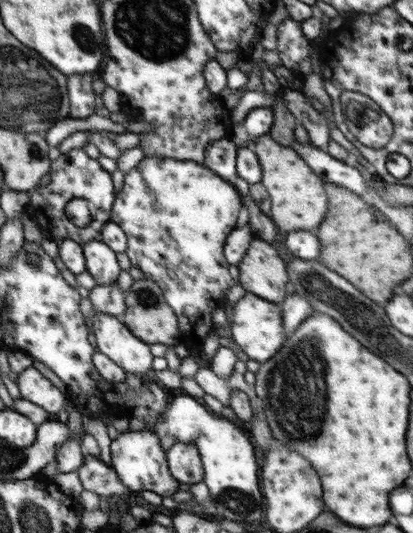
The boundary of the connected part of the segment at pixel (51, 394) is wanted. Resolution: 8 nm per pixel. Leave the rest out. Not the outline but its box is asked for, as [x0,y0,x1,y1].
[16,367,65,417]

